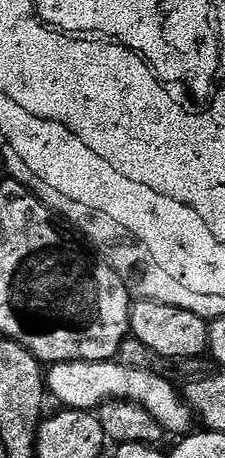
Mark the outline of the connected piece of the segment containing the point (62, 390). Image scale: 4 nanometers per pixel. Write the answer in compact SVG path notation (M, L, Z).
M117 360L109 362L57 362L54 363L46 371L45 381L47 383L47 393L53 399L59 401L60 407L69 410L89 410L98 411L104 402L112 400L126 400L136 402L141 408L145 408L149 412L149 416L153 416L153 420L157 420L157 424L161 424L161 428L168 434L179 434L183 436L192 429L193 415L190 406L187 405L182 393L175 390L176 383L168 380L163 374L154 374L153 372L141 372L140 370L130 370L125 368Z

